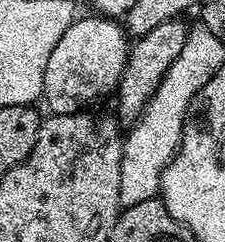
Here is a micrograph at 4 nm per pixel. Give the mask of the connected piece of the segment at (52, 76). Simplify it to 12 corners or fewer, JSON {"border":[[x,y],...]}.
{"border":[[76,17],[45,64],[51,114],[114,91],[129,35],[114,17]]}

